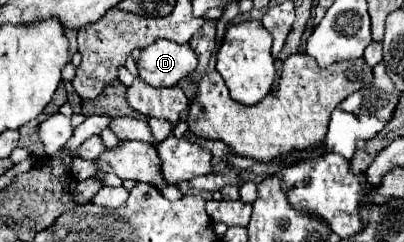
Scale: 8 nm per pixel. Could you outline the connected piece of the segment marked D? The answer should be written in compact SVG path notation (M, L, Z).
M157 40L141 52L139 78L151 86L175 86L197 68L197 54L189 44Z

